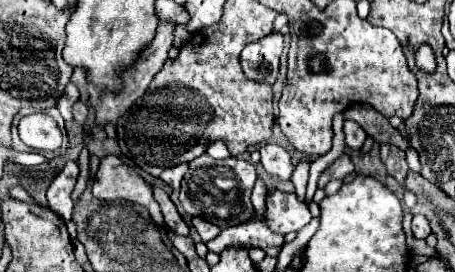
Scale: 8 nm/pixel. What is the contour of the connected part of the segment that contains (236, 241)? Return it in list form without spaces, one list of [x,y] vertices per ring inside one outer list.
[[[244,222],[240,226],[232,226],[222,230],[214,240],[206,242],[208,250],[214,254],[220,254],[228,248],[262,248],[268,256],[278,256],[282,250],[284,238],[280,234],[272,234],[264,224],[252,224],[252,222]]]

